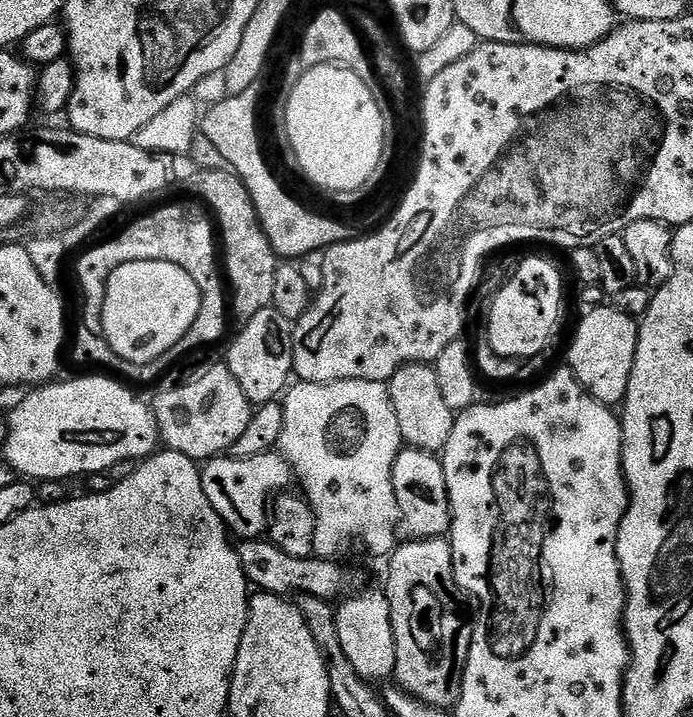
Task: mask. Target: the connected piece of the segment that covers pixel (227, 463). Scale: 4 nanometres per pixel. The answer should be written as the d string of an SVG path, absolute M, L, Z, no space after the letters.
M279 451L238 458L231 454L215 457L200 468L202 490L210 498L210 506L224 520L224 526L233 537L254 540L265 535L270 515L270 501L277 494L293 487L292 467Z

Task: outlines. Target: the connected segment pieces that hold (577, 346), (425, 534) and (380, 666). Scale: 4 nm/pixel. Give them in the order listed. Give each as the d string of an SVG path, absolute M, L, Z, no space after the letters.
M615 306L596 308L581 318L568 348L566 364L584 390L598 402L609 406L623 405L630 386L630 370L634 370L639 333L637 317L622 314Z
M405 447L394 462L392 481L394 494L398 498L398 532L405 541L438 540L449 535L452 507L446 490L446 474L439 455Z
M361 591L345 599L335 609L338 626L338 642L361 679L377 682L393 675L396 671L396 647L394 646L394 626L388 605L388 597L383 591Z

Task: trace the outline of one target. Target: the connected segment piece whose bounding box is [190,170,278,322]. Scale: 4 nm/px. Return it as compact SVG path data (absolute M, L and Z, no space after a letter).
M197 171L190 181L190 187L212 207L211 215L218 225L218 244L222 249L222 272L230 285L230 312L240 322L247 322L258 314L258 310L272 307L274 274L278 267L276 251L262 230L246 186L235 172Z

